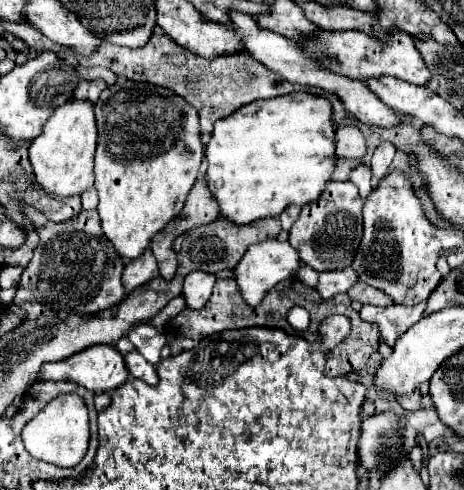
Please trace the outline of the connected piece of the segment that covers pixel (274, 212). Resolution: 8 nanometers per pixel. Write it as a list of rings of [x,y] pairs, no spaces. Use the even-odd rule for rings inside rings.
[[[287,94],[287,96],[279,96],[279,98],[271,98],[271,100],[255,100],[239,110],[235,110],[231,116],[223,118],[223,120],[217,120],[215,122],[215,128],[213,128],[213,134],[211,134],[211,140],[209,144],[205,146],[205,160],[207,160],[207,186],[213,194],[213,198],[217,200],[219,204],[219,212],[223,218],[231,220],[233,224],[251,224],[251,220],[261,220],[261,218],[267,218],[267,216],[279,216],[289,204],[295,204],[295,206],[305,206],[313,200],[317,200],[321,196],[321,192],[325,190],[327,182],[331,180],[331,174],[333,174],[333,168],[335,168],[335,124],[331,122],[331,102],[327,98],[321,98],[321,96],[313,96],[313,94]],[[299,96],[307,96],[303,102],[295,100]]]

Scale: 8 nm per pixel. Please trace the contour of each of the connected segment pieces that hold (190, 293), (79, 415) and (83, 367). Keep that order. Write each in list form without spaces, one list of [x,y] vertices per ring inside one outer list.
[[[191,272],[187,278],[185,278],[185,284],[183,284],[183,298],[185,298],[185,308],[203,308],[211,296],[211,288],[215,284],[215,276],[213,274],[207,274],[207,272]]]
[[[59,394],[33,420],[25,424],[23,444],[27,452],[37,460],[43,460],[61,468],[71,468],[79,464],[89,446],[89,418],[87,418],[85,402],[75,394]]]
[[[99,344],[99,346],[91,346],[91,348],[85,348],[83,352],[77,352],[65,360],[59,360],[59,362],[47,362],[43,364],[43,368],[39,370],[39,380],[71,380],[95,394],[101,394],[101,392],[111,392],[115,390],[119,384],[127,382],[129,378],[129,372],[125,368],[125,362],[123,362],[123,356],[117,352],[115,346],[111,344]]]

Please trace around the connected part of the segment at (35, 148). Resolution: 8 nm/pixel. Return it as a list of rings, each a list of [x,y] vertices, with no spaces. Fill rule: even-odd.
[[[69,100],[63,108],[57,108],[51,120],[43,126],[43,132],[29,146],[29,160],[35,180],[51,194],[57,196],[81,196],[93,188],[93,156],[97,142],[97,126],[93,104],[87,100]]]

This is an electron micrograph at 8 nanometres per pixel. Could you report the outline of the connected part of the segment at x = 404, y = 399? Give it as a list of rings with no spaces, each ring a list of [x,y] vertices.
[[[421,384],[419,388],[415,388],[415,392],[411,392],[411,396],[399,396],[397,400],[405,410],[415,412],[421,410],[425,406],[431,406],[431,398],[429,398],[429,384]]]

